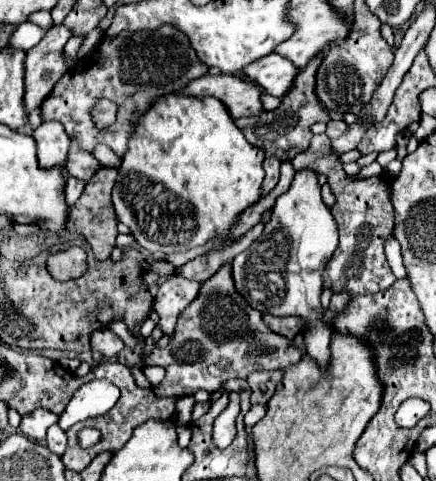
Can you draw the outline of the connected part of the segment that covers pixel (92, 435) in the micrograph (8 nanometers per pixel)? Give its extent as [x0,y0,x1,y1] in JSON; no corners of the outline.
[78,429,100,447]

